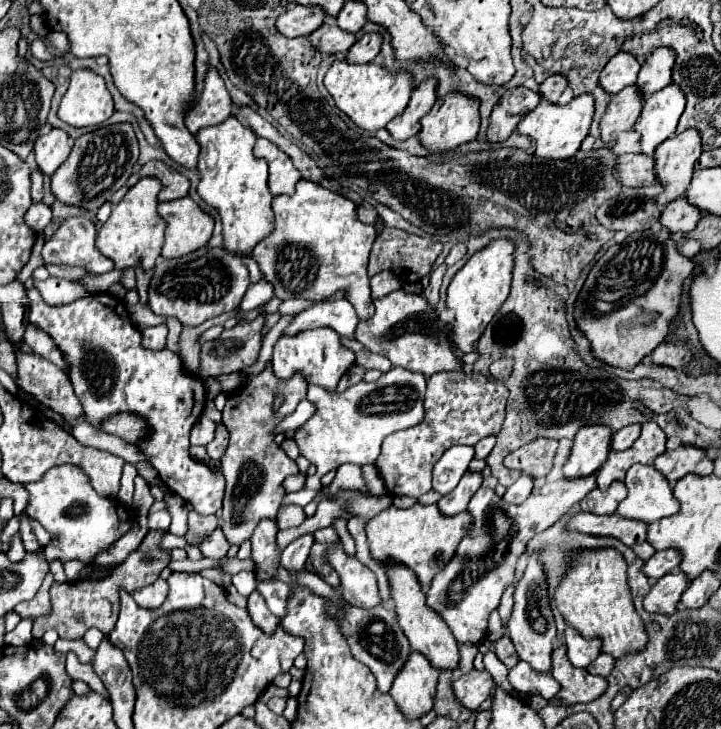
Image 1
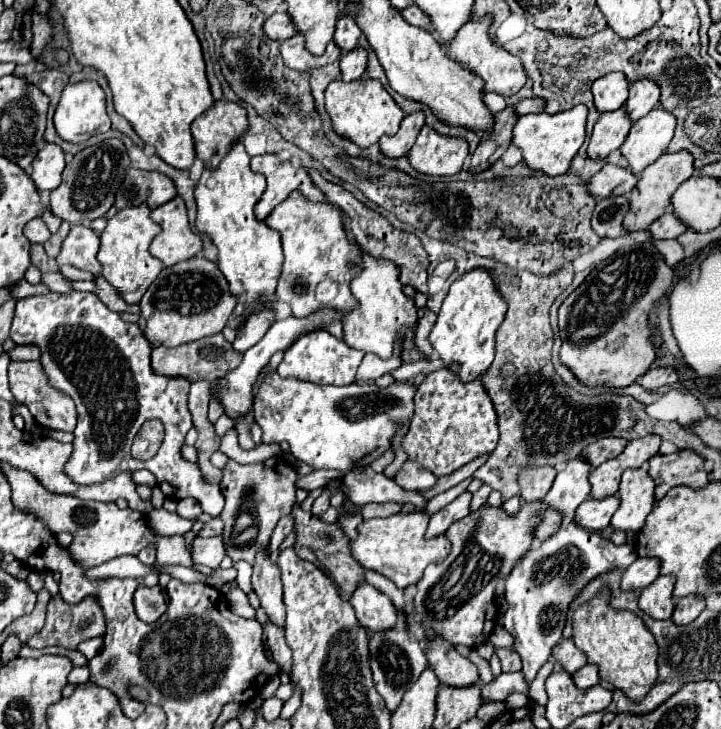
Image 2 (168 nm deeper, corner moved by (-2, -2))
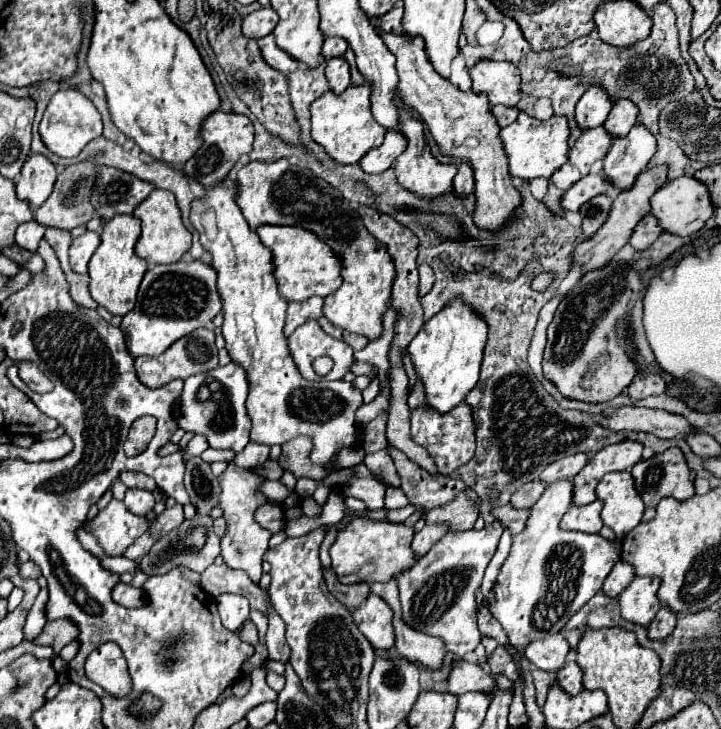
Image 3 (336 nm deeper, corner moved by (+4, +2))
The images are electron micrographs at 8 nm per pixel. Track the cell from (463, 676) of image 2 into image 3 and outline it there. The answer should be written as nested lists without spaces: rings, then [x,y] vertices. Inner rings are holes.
[[[455,659],[451,665],[451,673],[447,679],[449,693],[465,695],[469,691],[487,691],[491,693],[495,681],[489,671],[479,667],[477,663],[469,663],[465,659]]]

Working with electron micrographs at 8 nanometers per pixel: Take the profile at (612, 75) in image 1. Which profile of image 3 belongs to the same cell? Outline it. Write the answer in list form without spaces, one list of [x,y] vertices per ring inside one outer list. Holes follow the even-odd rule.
[[[587,87],[587,91],[577,103],[575,119],[581,129],[597,127],[605,123],[611,107],[613,101],[609,99],[609,95],[605,95],[605,91],[601,91],[601,87]]]

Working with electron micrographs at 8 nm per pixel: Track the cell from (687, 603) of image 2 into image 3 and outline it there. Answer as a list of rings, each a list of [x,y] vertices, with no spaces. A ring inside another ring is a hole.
[[[661,607],[649,625],[649,637],[651,639],[665,639],[673,633],[675,625],[677,625],[677,613],[669,611],[669,607]]]

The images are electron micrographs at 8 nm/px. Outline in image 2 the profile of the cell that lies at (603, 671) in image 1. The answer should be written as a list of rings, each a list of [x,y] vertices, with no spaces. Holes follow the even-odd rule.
[[[583,665],[579,671],[575,671],[573,675],[573,681],[579,689],[589,689],[593,685],[599,683],[599,677],[597,677],[597,667],[595,665]]]

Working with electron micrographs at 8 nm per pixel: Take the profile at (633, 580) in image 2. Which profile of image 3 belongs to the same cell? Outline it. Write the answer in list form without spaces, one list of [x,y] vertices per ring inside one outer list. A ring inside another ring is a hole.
[[[617,561],[613,571],[609,573],[609,577],[603,583],[603,593],[609,597],[621,595],[621,591],[633,581],[633,577],[635,577],[633,567],[629,567],[629,563],[625,563],[625,561]]]

